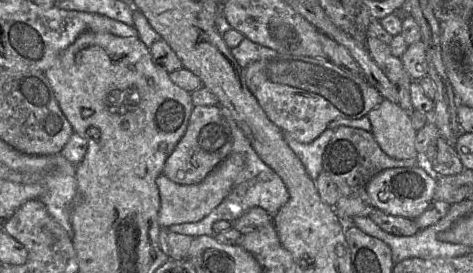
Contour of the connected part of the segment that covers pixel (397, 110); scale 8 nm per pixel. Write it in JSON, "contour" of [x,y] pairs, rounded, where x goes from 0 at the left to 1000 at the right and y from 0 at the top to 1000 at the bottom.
{"contour":[[[812,363],[776,429],[784,451],[786,495],[820,571],[835,582],[888,571],[877,542],[882,480],[867,418],[841,377]]]}

